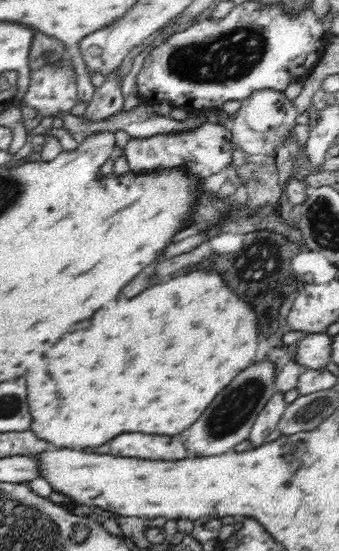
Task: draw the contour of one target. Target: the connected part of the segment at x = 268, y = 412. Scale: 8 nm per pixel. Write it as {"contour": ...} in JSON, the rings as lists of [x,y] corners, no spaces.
{"contour":[[[276,393],[260,410],[252,429],[250,430],[248,441],[253,448],[259,448],[265,444],[265,438],[277,430],[281,415],[287,404],[284,402],[284,396]]]}

